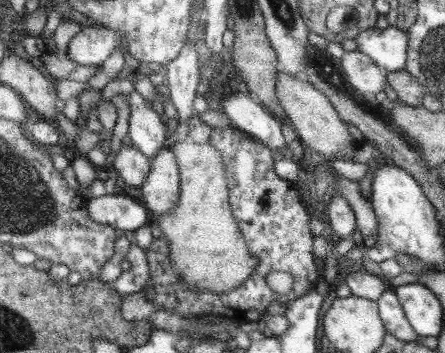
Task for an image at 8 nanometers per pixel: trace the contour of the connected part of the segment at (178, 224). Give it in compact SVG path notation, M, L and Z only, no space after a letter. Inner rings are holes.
M188 140L169 144L172 151L176 151L179 164L179 179L182 181L180 202L160 217L154 217L154 222L162 229L162 238L168 241L169 261L172 269L192 287L192 291L212 291L212 293L228 293L246 281L252 274L257 262L250 256L247 240L244 239L238 222L231 210L231 187L229 185L227 163L220 151L212 144L194 143Z

